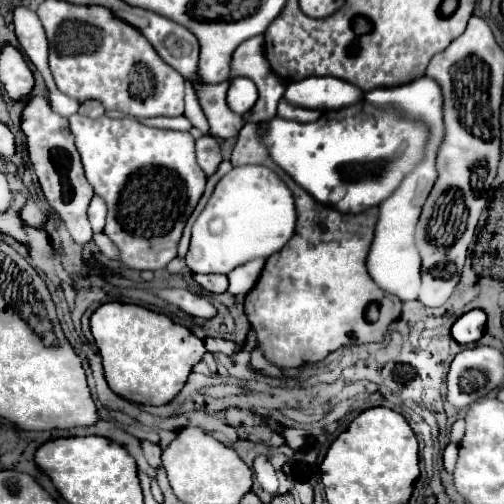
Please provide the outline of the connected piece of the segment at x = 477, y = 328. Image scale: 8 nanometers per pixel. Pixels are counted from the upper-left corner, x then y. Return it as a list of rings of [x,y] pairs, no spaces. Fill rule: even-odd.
[[[471,310],[453,324],[451,336],[459,344],[473,344],[483,336],[483,330],[485,330],[485,312]]]

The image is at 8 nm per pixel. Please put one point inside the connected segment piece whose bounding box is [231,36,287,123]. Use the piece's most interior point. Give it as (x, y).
(248, 60)

